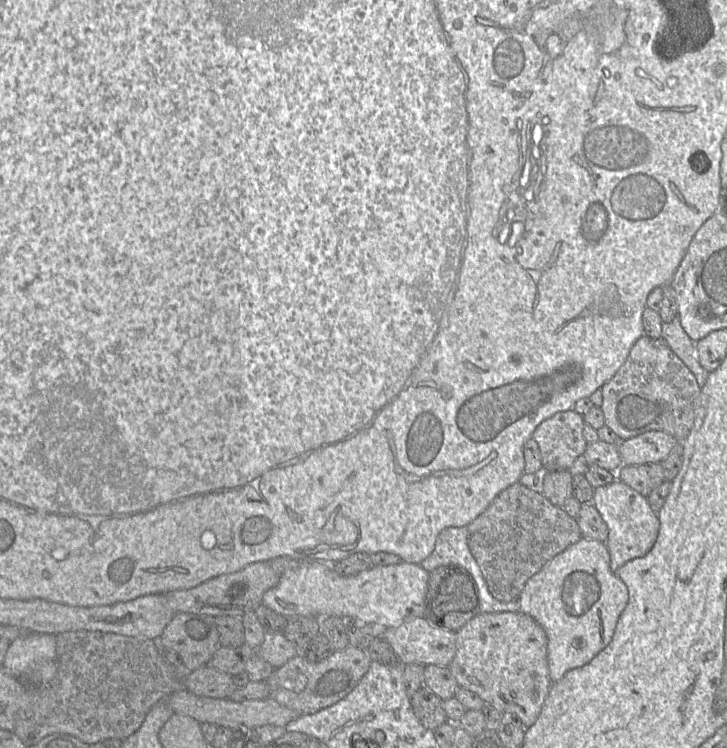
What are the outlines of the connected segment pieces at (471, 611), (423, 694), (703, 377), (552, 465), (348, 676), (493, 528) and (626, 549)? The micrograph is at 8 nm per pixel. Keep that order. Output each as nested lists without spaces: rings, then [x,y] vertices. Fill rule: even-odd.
[[[441,566],[429,572],[424,618],[442,629],[458,631],[480,613],[478,588],[473,577],[463,568]]]
[[[419,688],[410,698],[410,702],[416,718],[426,729],[433,731],[447,721],[442,700],[430,689]]]
[[[678,315],[671,322],[662,322],[661,339],[689,368],[702,388],[707,381],[709,372],[699,363],[696,343],[684,331]]]
[[[572,409],[558,412],[537,426],[532,438],[539,446],[542,467],[548,472],[570,469],[575,460],[584,454],[588,444],[583,436],[584,423],[583,416]]]
[[[348,646],[334,651],[319,662],[311,662],[299,654],[281,667],[275,668],[266,679],[269,697],[299,715],[313,714],[327,708],[349,694],[369,669],[371,659],[365,649]]]
[[[520,482],[500,492],[467,528],[469,549],[480,567],[490,593],[495,599],[505,603],[518,600],[530,577],[582,537],[577,521],[562,507],[553,505],[542,493],[535,492]]]
[[[615,479],[610,484],[594,488],[592,503],[608,527],[605,544],[609,551],[612,572],[617,573],[625,563],[642,557],[651,550],[658,535],[659,520],[646,497]]]

